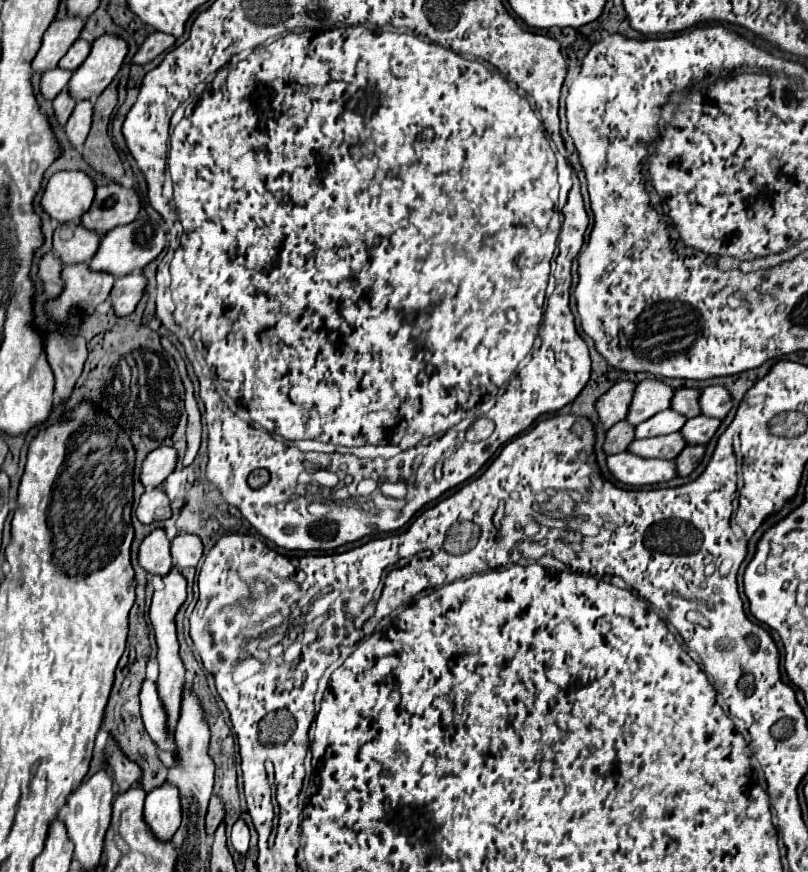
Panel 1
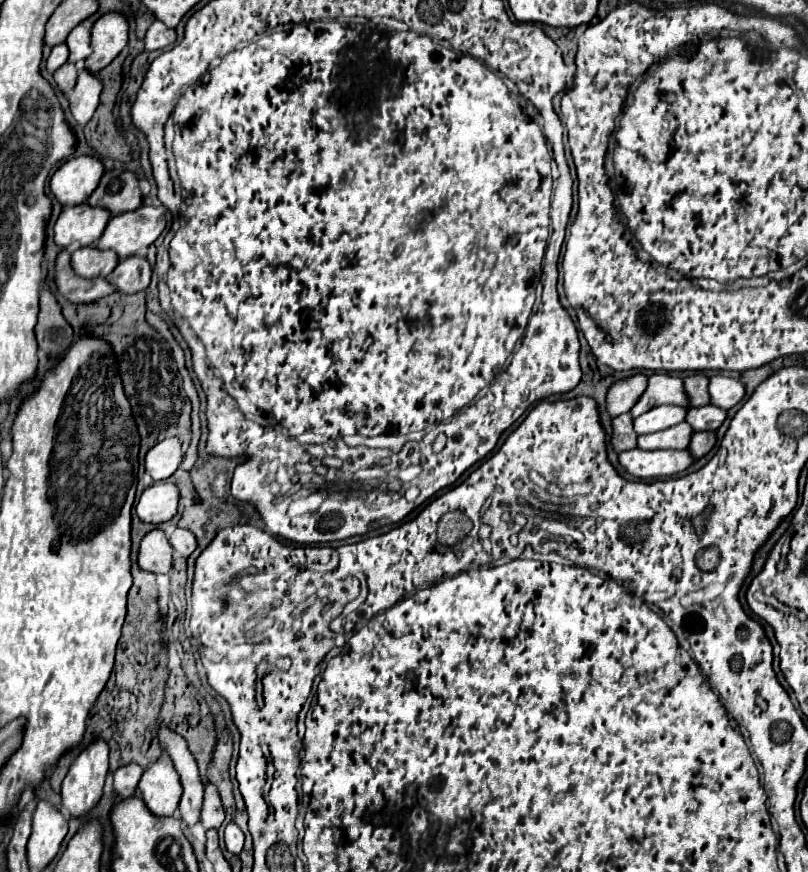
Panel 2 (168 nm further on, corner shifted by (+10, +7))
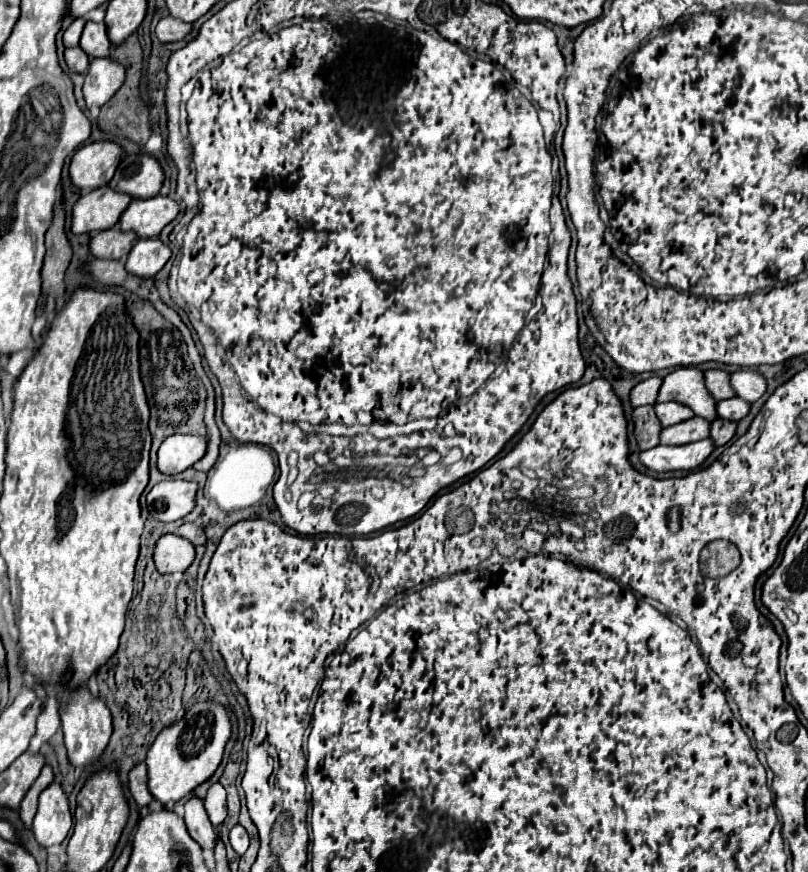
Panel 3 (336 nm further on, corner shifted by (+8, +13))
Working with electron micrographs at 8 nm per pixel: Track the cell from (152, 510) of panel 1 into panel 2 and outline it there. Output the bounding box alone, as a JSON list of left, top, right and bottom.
[136,481,178,523]

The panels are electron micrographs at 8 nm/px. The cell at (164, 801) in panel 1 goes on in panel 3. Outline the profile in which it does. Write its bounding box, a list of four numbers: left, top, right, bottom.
[146,701,232,805]

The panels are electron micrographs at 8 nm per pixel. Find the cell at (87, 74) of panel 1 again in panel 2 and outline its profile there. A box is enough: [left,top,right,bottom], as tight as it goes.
[84,13,128,73]

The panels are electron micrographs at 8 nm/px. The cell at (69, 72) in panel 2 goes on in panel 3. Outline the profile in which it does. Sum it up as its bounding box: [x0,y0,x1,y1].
[64,45,88,73]

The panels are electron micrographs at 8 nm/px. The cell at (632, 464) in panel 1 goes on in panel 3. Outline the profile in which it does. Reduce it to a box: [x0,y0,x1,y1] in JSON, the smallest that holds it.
[640,439,714,471]

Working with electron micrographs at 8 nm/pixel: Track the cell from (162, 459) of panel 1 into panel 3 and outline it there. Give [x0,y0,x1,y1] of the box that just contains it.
[158,435,208,475]

